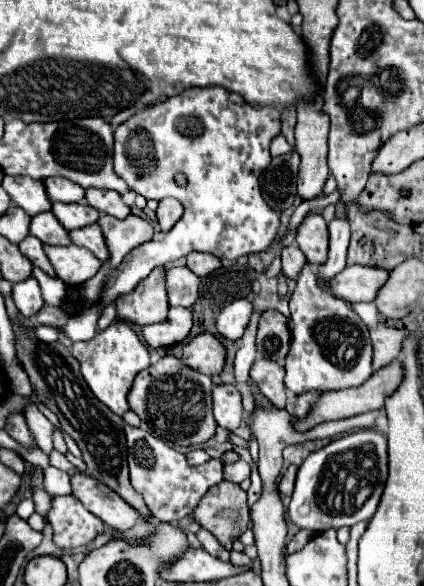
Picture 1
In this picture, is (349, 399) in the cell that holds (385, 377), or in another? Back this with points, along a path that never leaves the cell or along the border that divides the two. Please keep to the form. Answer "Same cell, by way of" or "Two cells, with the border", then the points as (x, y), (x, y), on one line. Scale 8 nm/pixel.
Same cell, by way of (369, 392)

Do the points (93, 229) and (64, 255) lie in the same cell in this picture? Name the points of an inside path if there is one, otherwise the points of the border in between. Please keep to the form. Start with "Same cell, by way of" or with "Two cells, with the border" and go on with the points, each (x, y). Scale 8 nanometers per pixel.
Two cells, with the border (71, 243), (82, 248), (87, 248), (92, 254), (94, 254), (94, 256), (96, 256), (96, 258), (98, 258), (98, 260), (101, 260), (103, 263)

